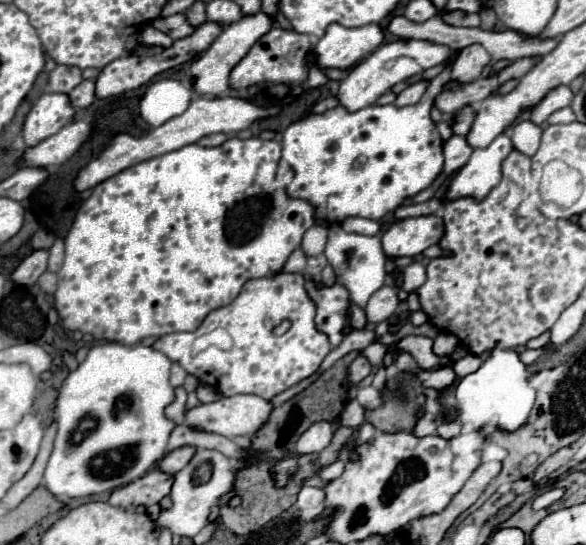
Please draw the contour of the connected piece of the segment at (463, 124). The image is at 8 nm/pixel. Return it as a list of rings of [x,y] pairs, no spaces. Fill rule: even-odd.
[[[464,106],[462,110],[458,110],[454,114],[454,134],[462,134],[466,136],[466,132],[470,132],[470,124],[474,122],[474,108],[472,106]]]

